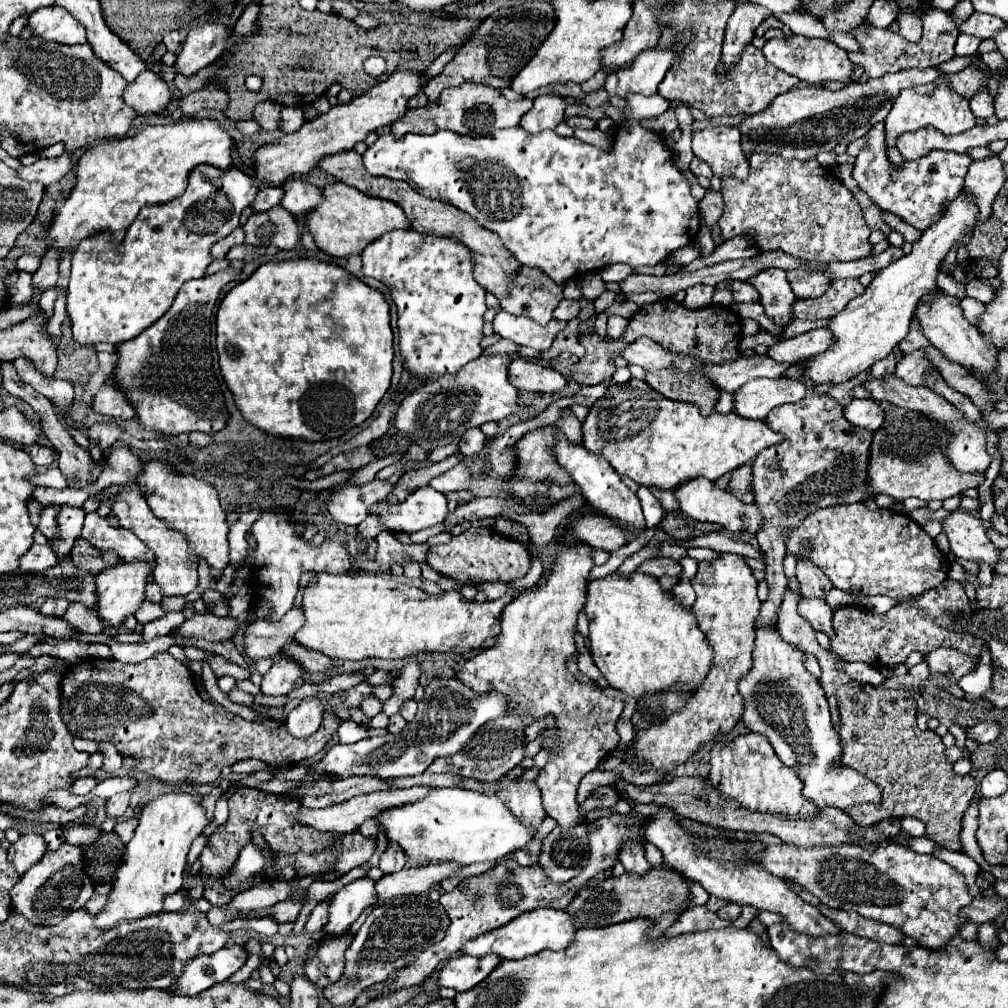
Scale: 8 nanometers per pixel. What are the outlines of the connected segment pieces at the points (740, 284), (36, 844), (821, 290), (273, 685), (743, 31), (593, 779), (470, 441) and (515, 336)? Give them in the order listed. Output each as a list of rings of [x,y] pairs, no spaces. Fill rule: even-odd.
[[[728,279],[726,283],[728,283],[728,287],[730,287],[736,303],[752,303],[752,301],[758,301],[758,291],[750,283],[744,285],[744,281],[736,281],[736,279]]]
[[[26,833],[26,835],[20,835],[20,839],[8,847],[8,859],[14,863],[16,871],[22,875],[26,873],[26,869],[30,869],[34,863],[42,859],[44,851],[46,851],[46,843],[42,835]]]
[[[796,267],[792,271],[786,271],[786,277],[798,299],[812,299],[824,295],[832,283],[832,273],[826,269],[808,271],[804,267]]]
[[[280,657],[264,675],[260,689],[264,695],[288,695],[294,691],[294,681],[302,677],[302,673],[304,669],[298,661],[290,657]]]
[[[736,3],[736,9],[726,25],[724,51],[722,51],[722,69],[734,65],[738,61],[744,45],[748,45],[754,37],[756,27],[770,15],[770,11],[762,5],[754,3]]]
[[[594,770],[588,772],[581,780],[577,792],[578,805],[590,795],[598,785],[613,785],[617,781],[622,781],[620,775],[614,774],[610,771]]]
[[[468,429],[460,441],[460,453],[468,459],[480,457],[486,451],[486,437],[480,429]]]
[[[498,311],[498,315],[494,317],[494,331],[500,337],[510,339],[510,341],[514,341],[518,345],[532,347],[536,351],[550,349],[550,345],[556,341],[558,333],[564,327],[566,327],[566,323],[564,321],[556,321],[556,319],[552,319],[550,323],[546,323],[542,327],[536,321],[532,321],[530,317],[510,315],[506,311]]]

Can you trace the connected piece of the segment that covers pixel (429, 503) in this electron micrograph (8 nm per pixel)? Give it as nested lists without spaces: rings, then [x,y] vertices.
[[[420,487],[412,491],[400,503],[378,501],[370,507],[370,517],[384,525],[384,531],[416,533],[426,527],[446,521],[448,499],[444,493],[432,487]]]

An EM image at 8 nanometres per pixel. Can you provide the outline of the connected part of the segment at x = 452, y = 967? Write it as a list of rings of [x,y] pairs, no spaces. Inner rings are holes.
[[[494,953],[482,957],[460,955],[444,965],[444,969],[438,975],[438,983],[442,987],[452,987],[456,991],[468,991],[476,987],[480,981],[484,981],[498,967],[500,961],[502,957]]]

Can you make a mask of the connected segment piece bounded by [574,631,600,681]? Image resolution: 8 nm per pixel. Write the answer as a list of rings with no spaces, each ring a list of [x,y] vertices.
[[[576,631],[576,635],[574,635],[576,645],[578,645],[578,651],[580,651],[580,655],[578,655],[578,669],[580,669],[580,673],[584,673],[584,675],[588,675],[592,681],[596,681],[596,679],[600,677],[600,671],[598,671],[598,667],[594,665],[594,661],[592,661],[592,657],[590,657],[588,649],[584,647],[584,637],[578,635],[578,633],[580,633],[580,631]]]

